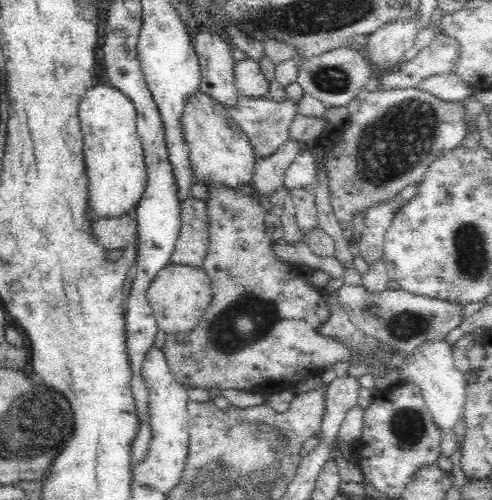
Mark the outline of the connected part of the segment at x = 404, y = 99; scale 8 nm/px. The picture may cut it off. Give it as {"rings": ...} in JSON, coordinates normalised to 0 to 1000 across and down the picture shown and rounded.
{"rings":[[[742,176],[711,204],[705,248],[691,256],[695,276],[673,286],[671,276],[652,278],[667,356],[671,356],[671,400],[691,454],[701,460],[715,452],[715,434],[724,426],[744,426],[760,406],[789,404],[809,392],[829,370],[848,372],[860,362],[866,340],[880,322],[898,314],[909,302],[935,292],[947,270],[947,218],[933,202],[898,202],[852,176],[780,178],[764,182]]]}

